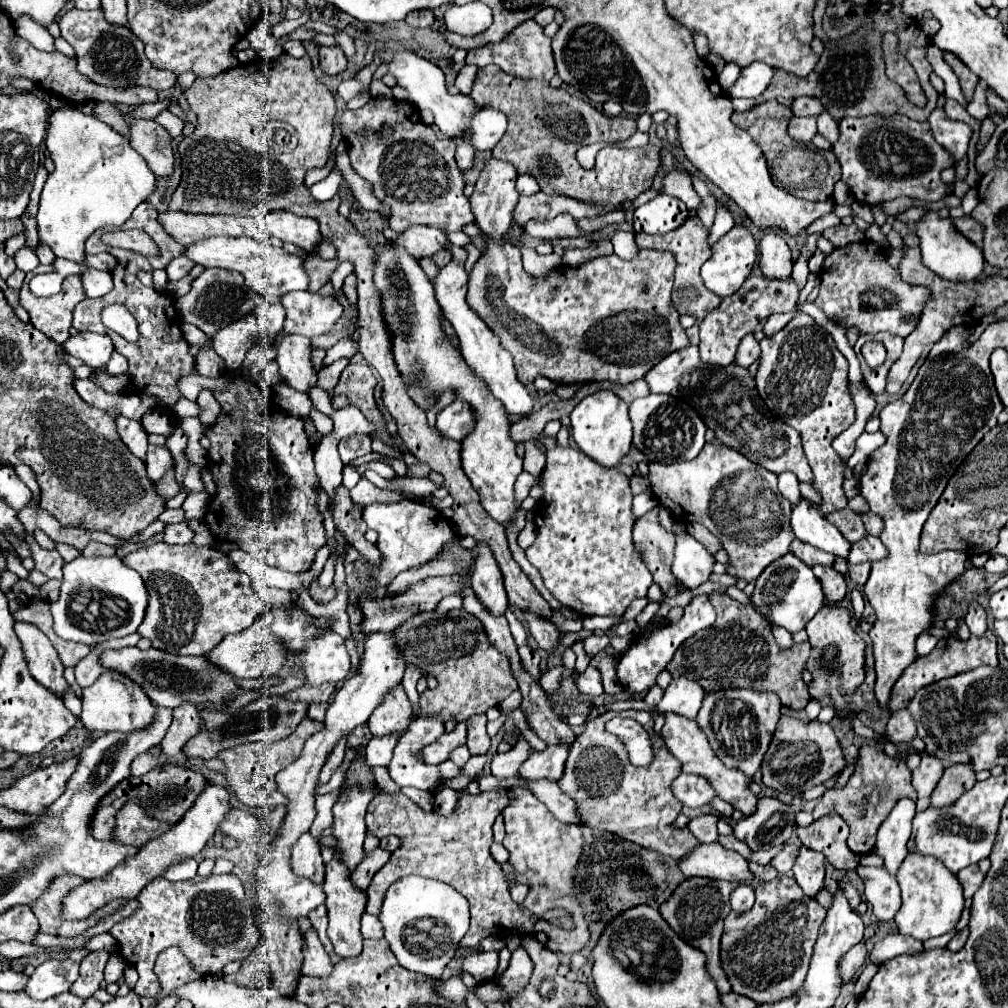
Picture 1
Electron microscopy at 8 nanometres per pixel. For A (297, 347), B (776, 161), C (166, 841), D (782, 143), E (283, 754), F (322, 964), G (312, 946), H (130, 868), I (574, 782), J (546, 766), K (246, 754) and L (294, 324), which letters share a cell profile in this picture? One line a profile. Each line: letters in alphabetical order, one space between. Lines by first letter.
A
B D
C H
E K
F G
I
J
L

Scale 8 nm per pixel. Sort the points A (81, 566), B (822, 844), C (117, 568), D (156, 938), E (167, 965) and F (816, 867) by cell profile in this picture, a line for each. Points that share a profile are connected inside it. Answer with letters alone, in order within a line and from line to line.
A C
B
D
E
F

